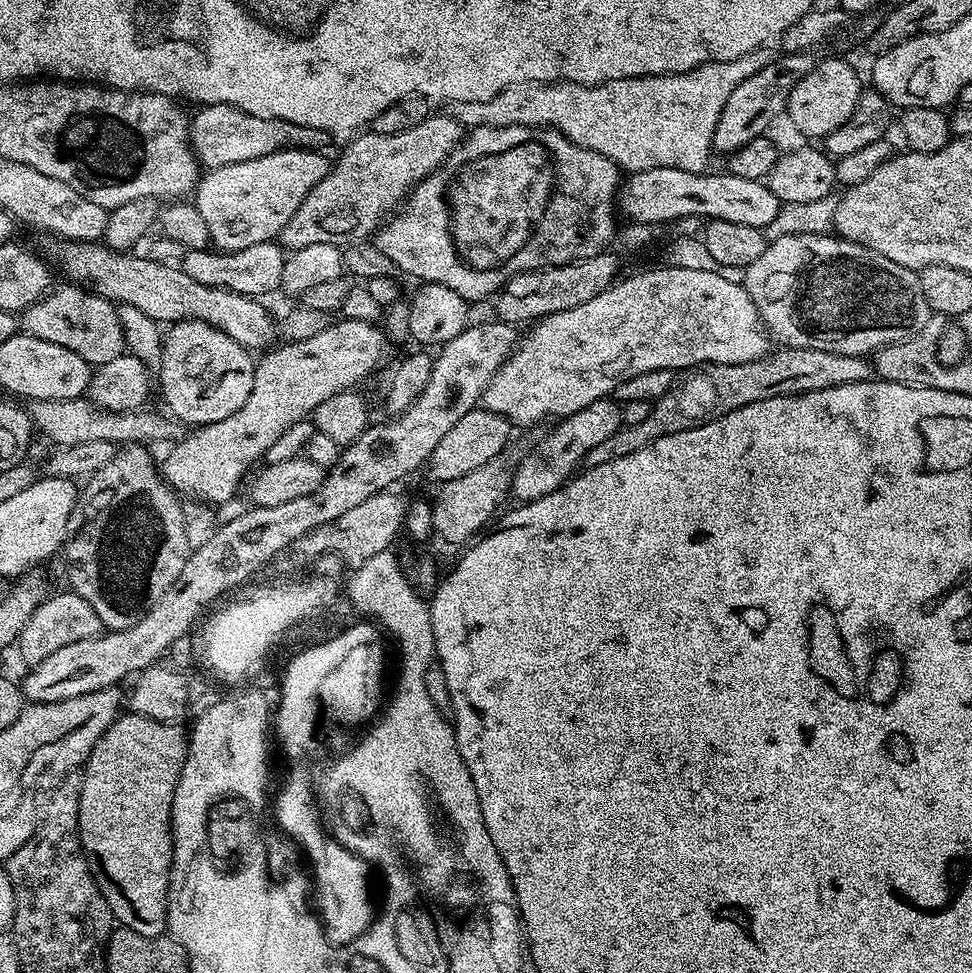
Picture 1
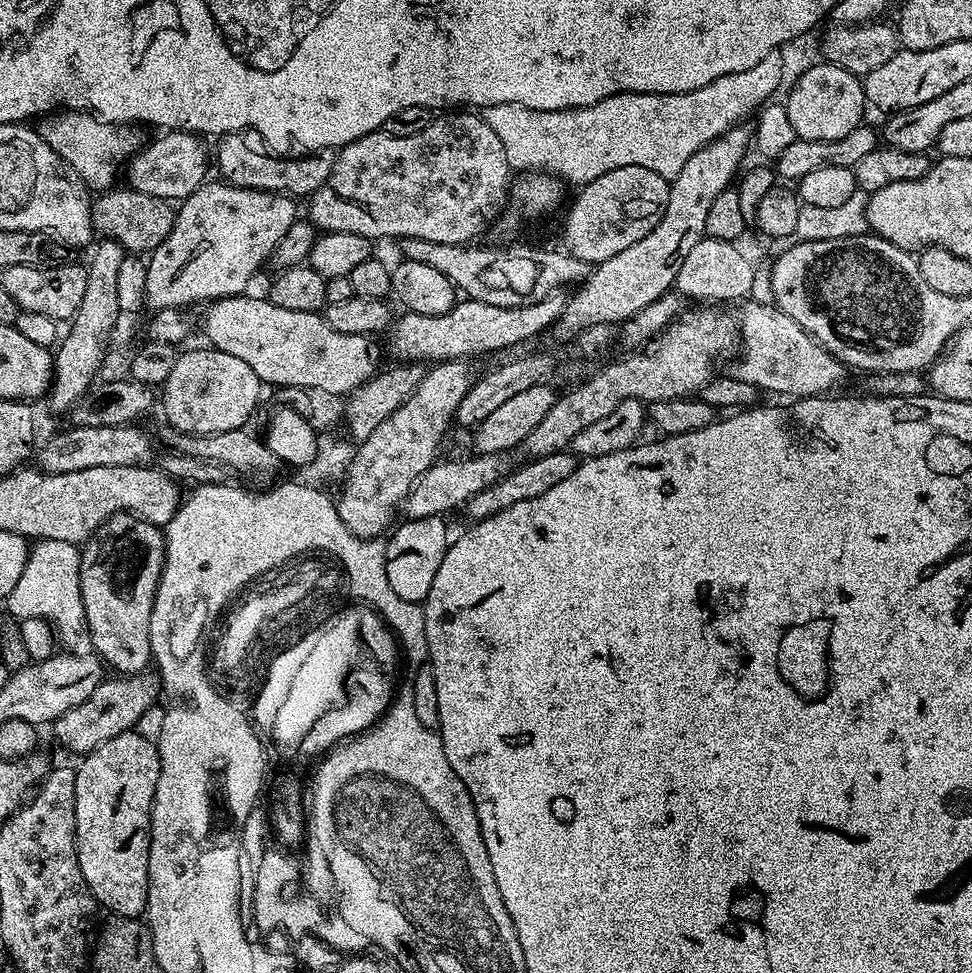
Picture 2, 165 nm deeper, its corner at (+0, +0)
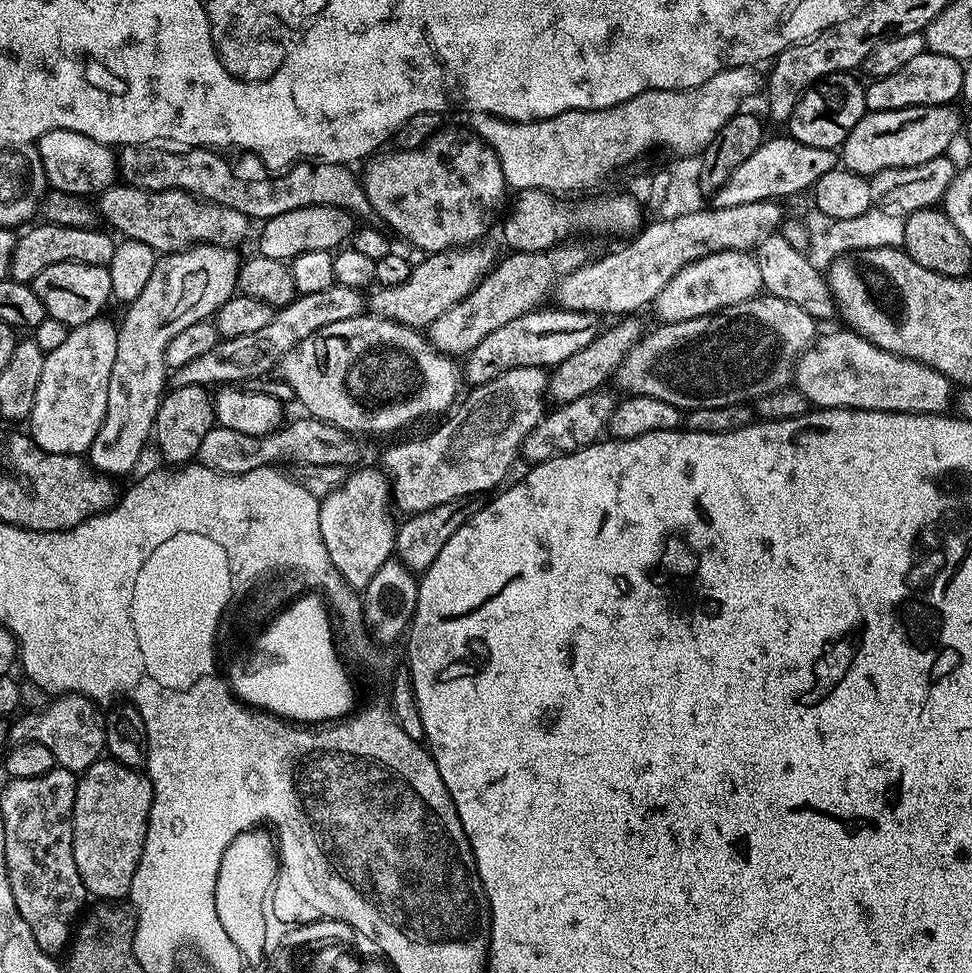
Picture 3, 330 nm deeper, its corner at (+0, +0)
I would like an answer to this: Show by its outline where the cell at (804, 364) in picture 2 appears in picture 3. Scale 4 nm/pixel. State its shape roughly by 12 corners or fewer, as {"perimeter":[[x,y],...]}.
{"perimeter":[[843,330],[799,353],[816,408],[949,411],[954,385]]}

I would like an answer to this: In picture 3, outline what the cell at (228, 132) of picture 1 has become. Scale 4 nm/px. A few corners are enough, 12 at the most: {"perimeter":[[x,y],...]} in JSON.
{"perimeter":[[74,130],[35,146],[49,189],[88,198],[117,183],[117,153]]}

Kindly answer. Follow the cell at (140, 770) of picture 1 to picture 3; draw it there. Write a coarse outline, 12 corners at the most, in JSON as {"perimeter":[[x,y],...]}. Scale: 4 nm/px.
{"perimeter":[[111,758],[77,779],[72,845],[100,902],[128,896],[152,782]]}

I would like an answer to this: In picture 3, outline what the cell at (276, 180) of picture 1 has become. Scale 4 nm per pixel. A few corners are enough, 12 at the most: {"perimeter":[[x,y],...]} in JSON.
{"perimeter":[[161,255],[123,309],[99,471],[137,467],[174,334],[237,295],[242,257]]}

